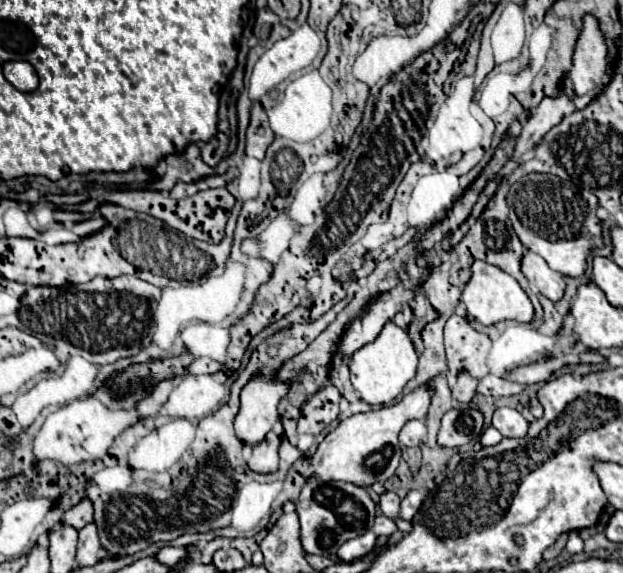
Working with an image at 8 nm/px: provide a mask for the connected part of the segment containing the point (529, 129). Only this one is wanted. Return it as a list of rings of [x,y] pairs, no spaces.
[[[562,87],[558,89],[556,95],[544,97],[542,103],[532,111],[530,119],[524,123],[516,149],[514,149],[514,155],[532,151],[532,147],[542,139],[542,135],[546,135],[546,131],[550,131],[550,127],[554,127],[554,123],[558,123],[558,119],[562,119],[562,115],[568,115],[574,109],[576,109],[574,95],[566,93],[566,89],[562,89]]]

